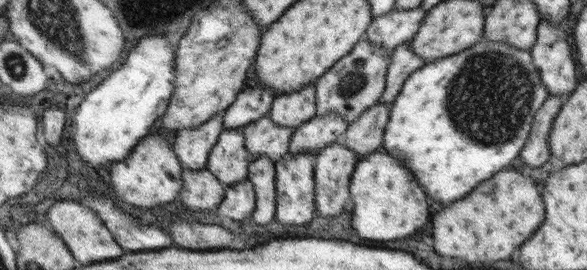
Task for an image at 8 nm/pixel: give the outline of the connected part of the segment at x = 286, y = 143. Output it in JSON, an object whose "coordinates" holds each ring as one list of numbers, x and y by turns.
{"coordinates":[[270,114,246,126,247,146,253,160,269,155,276,163,291,153,296,127,284,127,274,123]]}

